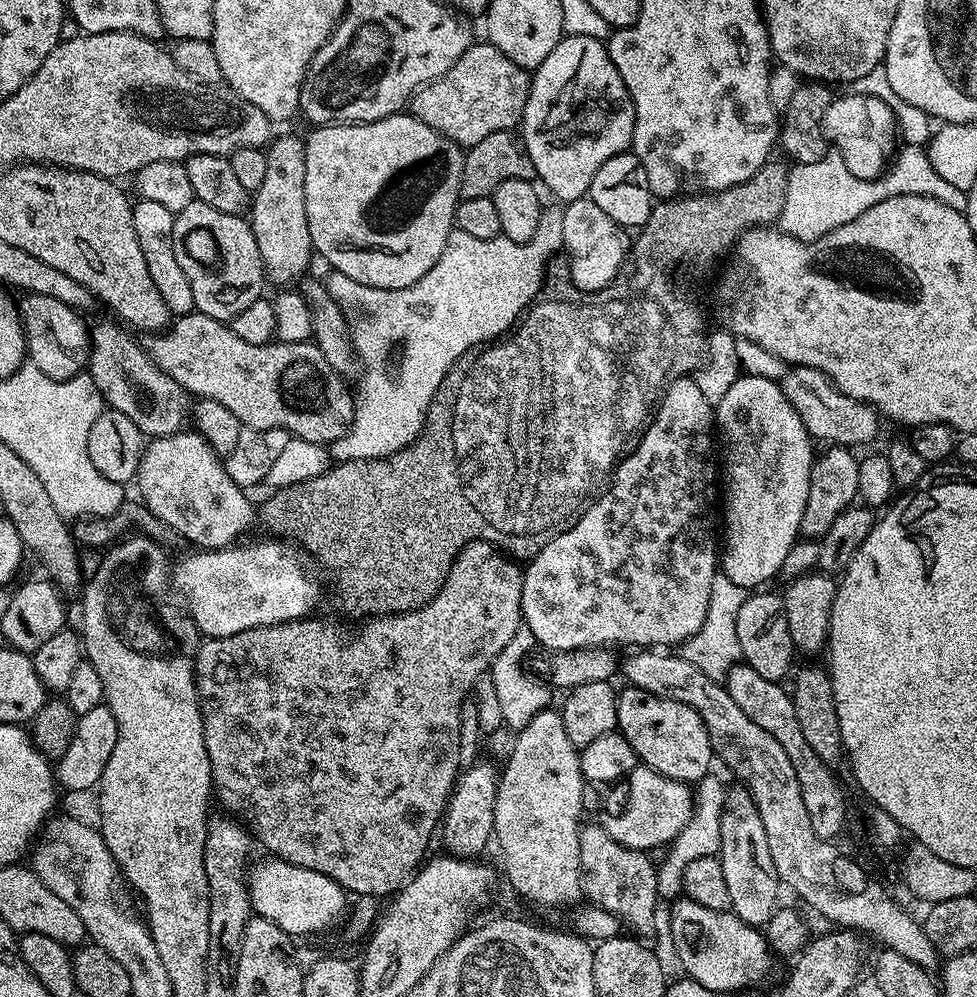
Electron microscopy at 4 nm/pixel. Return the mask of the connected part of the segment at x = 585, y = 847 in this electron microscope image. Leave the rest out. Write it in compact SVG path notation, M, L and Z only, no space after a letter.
M599 823L581 827L580 830L580 887L583 895L587 897L591 903L596 904L600 908L613 912L616 919L628 924L632 928L648 928L655 918L656 904L658 905L658 897L656 895L656 869L657 865L652 864L652 860L647 851L638 848L627 848L618 842L614 842L614 838L610 838L610 834Z

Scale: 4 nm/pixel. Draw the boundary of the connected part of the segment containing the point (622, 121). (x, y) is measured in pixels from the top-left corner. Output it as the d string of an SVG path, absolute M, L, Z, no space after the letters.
M565 35L558 46L546 54L546 62L538 65L531 78L532 85L522 121L522 139L532 156L539 183L544 183L560 199L557 201L585 199L594 174L598 174L598 166L632 147L634 106L626 90L626 82L622 82L622 74L618 74L618 68L608 57L605 41L569 35Z

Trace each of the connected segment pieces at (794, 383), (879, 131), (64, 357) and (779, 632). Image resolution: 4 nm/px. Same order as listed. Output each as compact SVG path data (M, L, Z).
M792 366L778 383L782 394L786 394L786 402L794 406L798 418L802 418L802 426L806 426L813 441L828 440L824 442L832 446L868 444L880 432L882 420L876 409L838 390L832 379L822 374L822 370L814 370L810 366Z
M837 95L824 115L824 139L833 149L840 151L837 152L839 159L846 162L850 174L860 180L875 180L884 175L897 151L896 116L890 105L876 97Z
M24 294L19 297L18 307L20 309L20 321L24 323L24 346L26 349L27 359L38 368L42 370L43 374L49 375L50 378L58 380L74 379L76 375L83 373L88 366L88 353L90 351L90 328L86 323L84 325L85 317L81 313L77 312L75 308L66 306L66 302L58 302L58 298L46 298L45 296L39 296L38 294Z
M756 590L748 594L739 607L737 618L738 646L743 663L749 664L762 678L780 682L793 671L792 656L797 655L790 638L790 626L786 626L786 610L783 595L768 590Z

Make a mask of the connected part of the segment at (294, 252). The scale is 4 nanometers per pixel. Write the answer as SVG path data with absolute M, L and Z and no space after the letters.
M279 136L266 148L268 165L262 186L258 186L252 198L250 223L258 242L258 254L262 254L264 259L267 279L280 284L276 286L292 286L307 273L304 271L314 260L314 249L310 226L306 222L304 140L296 136Z

